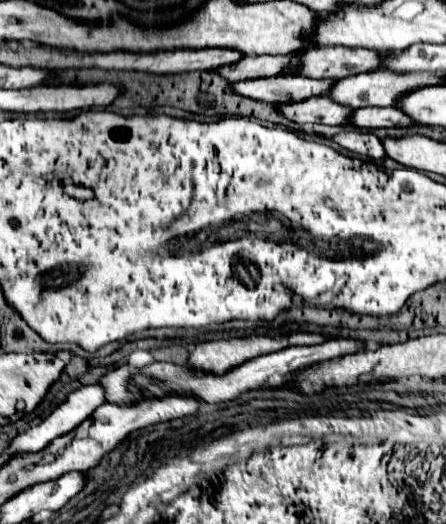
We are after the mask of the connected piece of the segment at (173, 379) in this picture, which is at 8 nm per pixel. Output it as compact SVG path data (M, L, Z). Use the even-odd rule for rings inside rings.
M333 339L325 341L319 345L291 345L285 349L279 349L275 353L259 355L255 359L249 359L231 371L219 375L219 373L205 373L197 371L195 367L189 365L175 365L175 363L153 363L143 369L135 369L129 365L121 365L101 377L103 389L105 389L105 399L107 403L133 403L137 399L161 399L167 395L187 395L195 397L201 403L223 403L223 401L233 401L239 395L251 391L251 389L261 389L261 387L279 387L291 373L311 365L319 363L323 359L333 359L335 355L349 355L353 351L363 349L365 345L361 341L353 339ZM195 369L195 371L193 371Z

